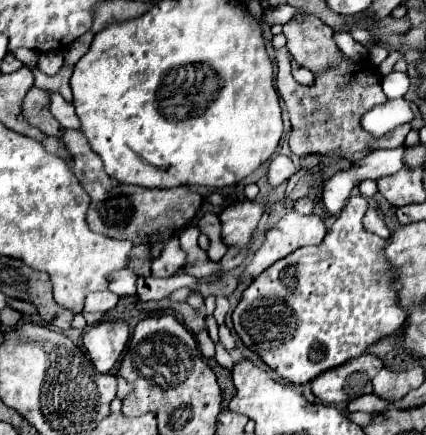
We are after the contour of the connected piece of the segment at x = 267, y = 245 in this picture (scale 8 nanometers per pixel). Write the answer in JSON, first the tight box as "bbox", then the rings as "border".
{"bbox":[240,211,326,281],"border":[[[288,211],[268,233],[266,233],[266,239],[262,243],[262,247],[256,251],[252,263],[246,267],[244,275],[240,277],[240,281],[244,279],[254,279],[254,275],[262,273],[264,269],[268,269],[272,263],[276,263],[278,259],[290,255],[292,251],[300,249],[300,247],[306,247],[306,245],[320,245],[322,239],[326,237],[326,225],[324,221],[318,217],[318,215],[298,215],[296,211]]]}

